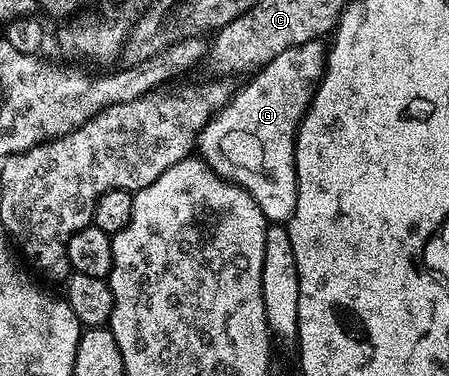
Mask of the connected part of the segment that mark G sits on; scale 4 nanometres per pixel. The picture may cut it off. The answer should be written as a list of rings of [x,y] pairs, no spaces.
[[[319,39],[285,49],[256,70],[250,76],[251,83],[240,91],[238,88],[199,134],[198,158],[218,175],[233,177],[244,187],[268,224],[286,224],[297,205],[295,133],[323,77],[326,61],[327,47]]]

